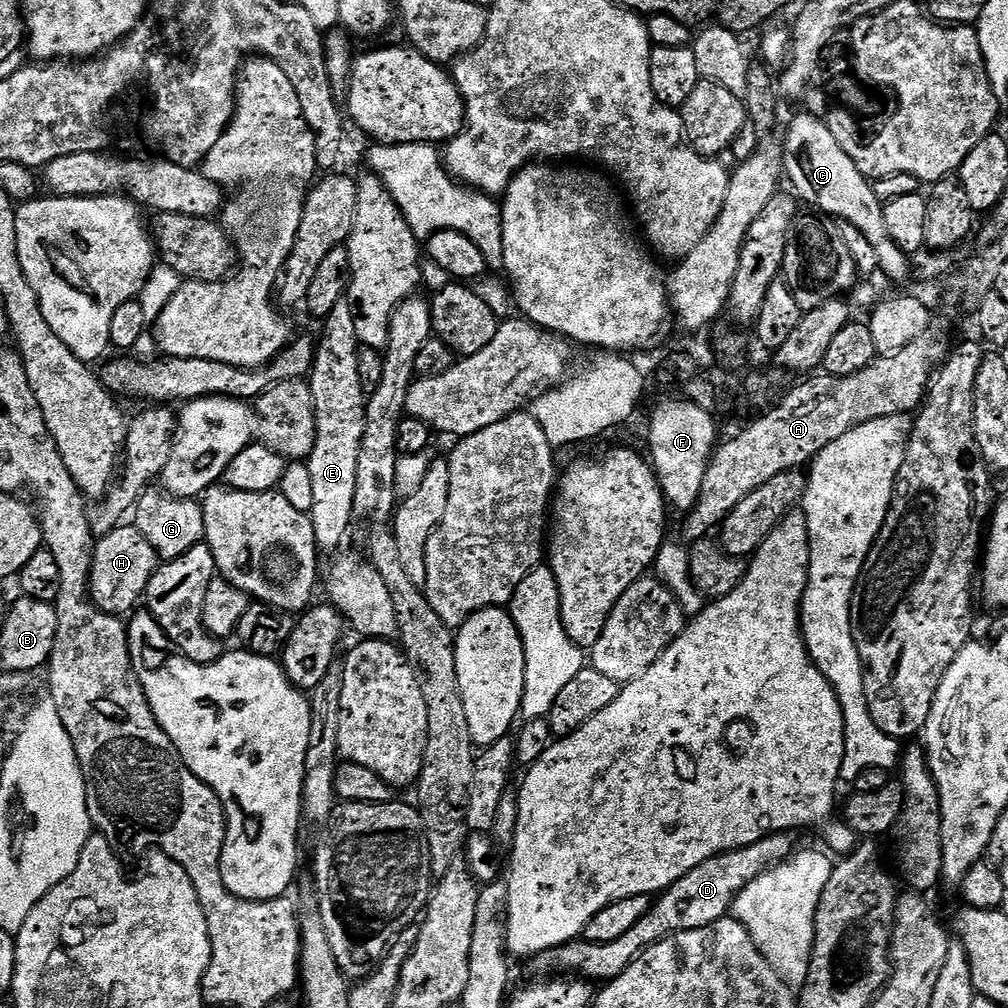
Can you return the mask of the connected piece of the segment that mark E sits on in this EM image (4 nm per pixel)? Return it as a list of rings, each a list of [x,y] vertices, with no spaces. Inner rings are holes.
[[[347,299],[340,300],[330,314],[323,317],[324,329],[320,340],[315,341],[312,357],[312,371],[307,381],[312,391],[312,408],[316,412],[316,441],[314,450],[308,455],[306,465],[309,468],[311,489],[314,490],[313,508],[310,513],[314,526],[316,547],[321,553],[335,553],[340,543],[348,536],[348,527],[354,521],[354,485],[358,483],[358,450],[362,446],[364,429],[364,405],[366,394],[362,382],[358,379],[358,350],[362,347],[358,330],[354,330],[354,312]]]

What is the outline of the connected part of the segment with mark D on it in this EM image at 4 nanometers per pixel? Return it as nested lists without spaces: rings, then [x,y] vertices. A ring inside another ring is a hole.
[[[773,832],[771,836],[754,842],[748,848],[734,848],[694,866],[694,870],[678,878],[678,882],[671,884],[665,892],[659,893],[652,901],[651,910],[642,914],[638,923],[626,930],[622,938],[605,944],[573,942],[539,952],[531,961],[533,970],[540,972],[536,974],[571,974],[589,982],[607,982],[618,978],[618,974],[622,974],[622,970],[626,970],[630,962],[638,959],[659,940],[686,930],[702,930],[702,926],[710,926],[725,919],[743,888],[750,886],[750,882],[758,878],[758,874],[770,870],[792,855],[794,845],[790,837],[788,832]]]

